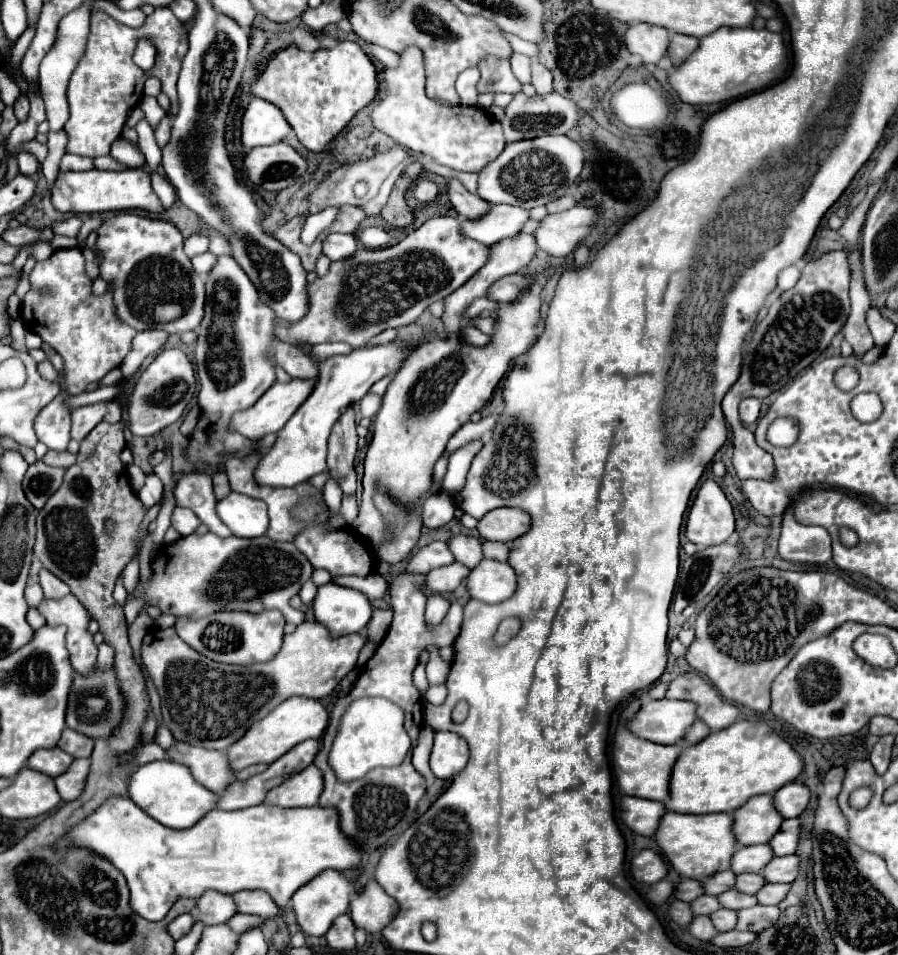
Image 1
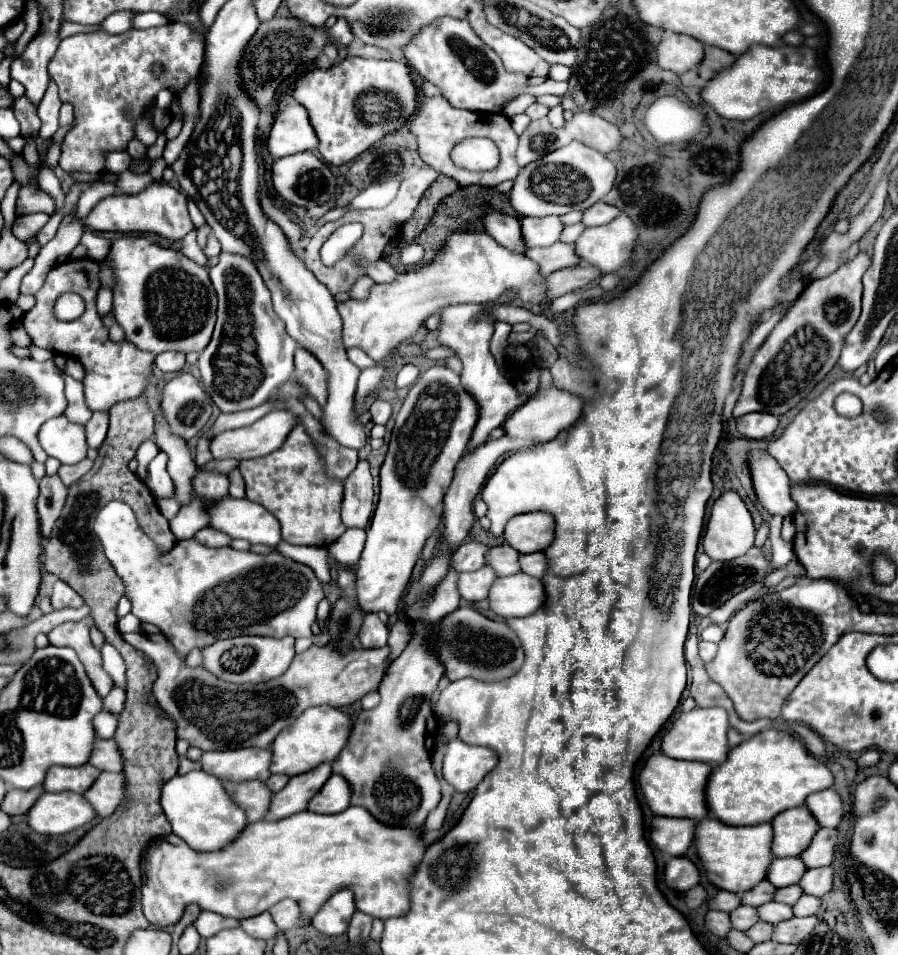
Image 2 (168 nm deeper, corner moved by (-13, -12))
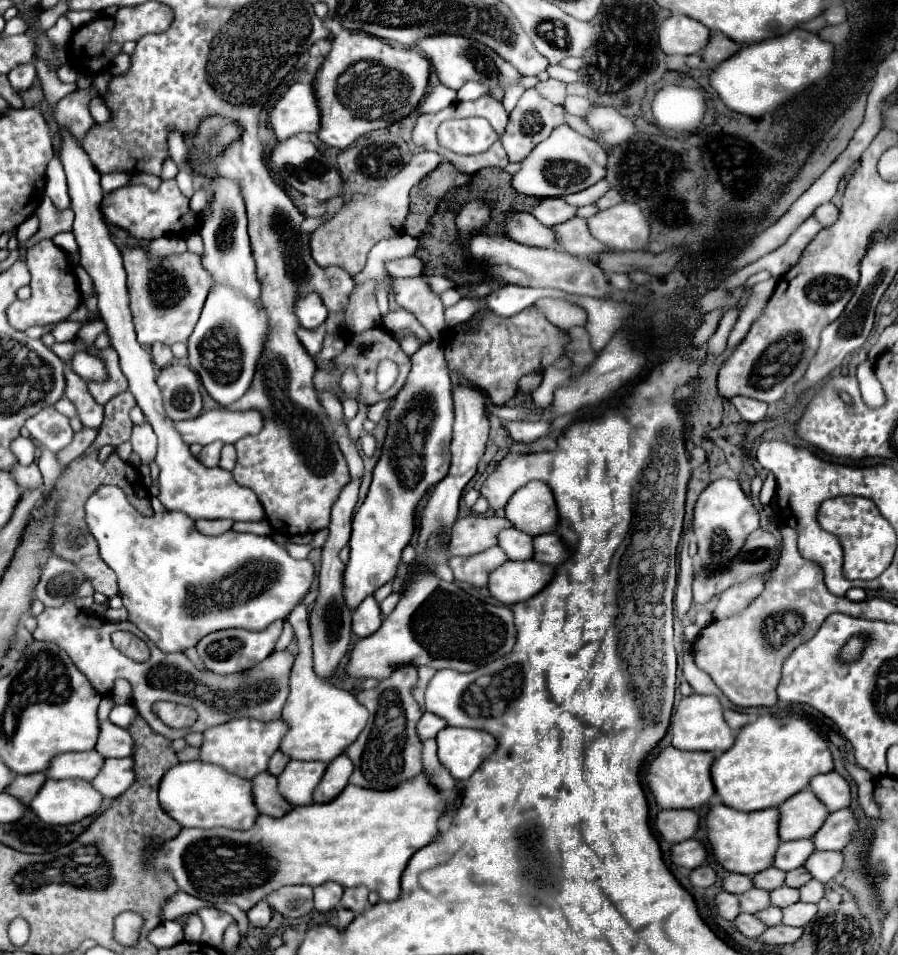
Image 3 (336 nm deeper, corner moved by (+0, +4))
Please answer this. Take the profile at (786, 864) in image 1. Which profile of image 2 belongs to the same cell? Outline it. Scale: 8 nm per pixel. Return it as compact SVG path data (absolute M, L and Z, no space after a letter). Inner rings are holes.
M827 866L827 868L807 870L805 876L801 878L799 886L805 890L805 894L819 896L819 898L825 896L833 888L833 868Z

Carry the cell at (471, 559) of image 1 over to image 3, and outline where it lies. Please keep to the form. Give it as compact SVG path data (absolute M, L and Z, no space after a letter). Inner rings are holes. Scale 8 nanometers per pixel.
M506 528L498 534L498 546L510 560L532 558L532 538L516 528Z

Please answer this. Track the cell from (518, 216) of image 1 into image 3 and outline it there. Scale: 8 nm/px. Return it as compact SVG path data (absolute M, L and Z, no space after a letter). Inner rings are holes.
M544 198L540 204L536 204L528 210L528 214L532 214L544 226L560 224L560 222L550 222L550 220L570 220L574 216L574 212L576 212L576 208L566 204L562 198Z

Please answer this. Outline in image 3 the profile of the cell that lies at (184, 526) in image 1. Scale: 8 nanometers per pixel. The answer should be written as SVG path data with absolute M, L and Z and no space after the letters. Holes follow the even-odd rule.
M196 520L196 530L202 534L218 536L218 534L224 534L226 530L230 530L232 524L234 524L232 520Z

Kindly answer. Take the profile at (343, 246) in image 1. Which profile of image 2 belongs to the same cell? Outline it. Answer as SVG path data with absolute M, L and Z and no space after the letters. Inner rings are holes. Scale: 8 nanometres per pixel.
M377 260L377 262L373 262L373 264L363 264L365 268L367 268L367 276L371 276L375 282L379 282L379 284L385 284L385 282L391 282L391 280L395 280L395 276L397 276L397 270L387 262L387 260Z

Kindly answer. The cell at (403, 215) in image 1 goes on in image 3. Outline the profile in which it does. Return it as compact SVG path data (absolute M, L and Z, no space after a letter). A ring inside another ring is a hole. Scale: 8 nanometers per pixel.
M442 162L434 172L426 174L420 184L410 192L410 212L404 220L404 232L418 238L428 226L430 216L436 210L438 200L454 186L464 186L470 180L464 172L458 172L450 162Z

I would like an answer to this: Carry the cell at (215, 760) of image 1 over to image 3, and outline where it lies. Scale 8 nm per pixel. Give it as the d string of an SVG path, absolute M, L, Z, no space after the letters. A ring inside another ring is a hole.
M260 772L258 776L252 778L252 796L260 814L282 816L292 808L290 804L280 800L276 790L276 776L268 772Z

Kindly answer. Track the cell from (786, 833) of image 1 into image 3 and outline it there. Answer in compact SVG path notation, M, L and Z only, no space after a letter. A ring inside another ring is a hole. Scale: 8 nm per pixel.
M844 808L832 812L810 840L816 850L842 850L848 844L854 830L856 818L848 808Z

